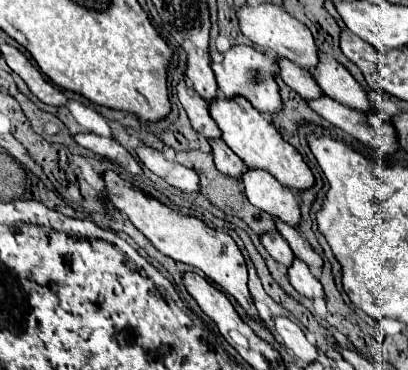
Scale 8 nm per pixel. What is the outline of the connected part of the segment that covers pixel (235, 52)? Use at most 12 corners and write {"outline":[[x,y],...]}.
{"outline":[[234,45],[212,63],[222,97],[280,113],[278,59]]}

